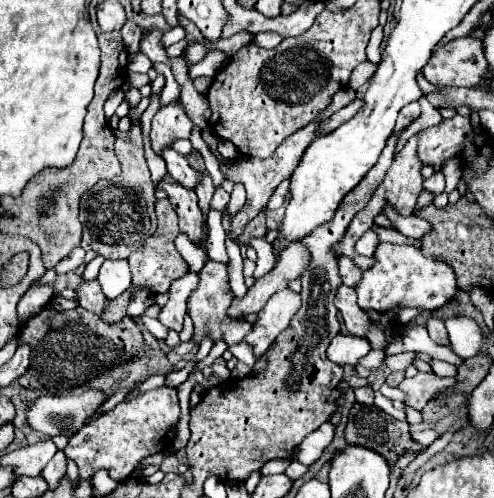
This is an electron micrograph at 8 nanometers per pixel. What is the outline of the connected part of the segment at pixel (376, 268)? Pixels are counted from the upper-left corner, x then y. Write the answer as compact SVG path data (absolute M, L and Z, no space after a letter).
M382 242L376 248L376 264L364 272L364 278L356 286L356 292L358 292L358 306L376 312L386 312L406 306L438 310L452 300L452 296L458 292L458 286L454 280L454 272L448 264L428 260L414 246L396 246L390 242Z

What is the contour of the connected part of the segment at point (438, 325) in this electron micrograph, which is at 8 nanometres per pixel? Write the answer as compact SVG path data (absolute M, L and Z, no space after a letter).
M430 318L428 324L426 324L426 328L428 328L428 334L434 342L444 346L450 345L448 330L446 330L446 326L444 326L442 320Z

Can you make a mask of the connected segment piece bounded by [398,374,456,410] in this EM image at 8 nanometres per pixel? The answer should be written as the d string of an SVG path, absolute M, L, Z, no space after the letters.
M416 374L410 380L402 380L398 388L406 394L406 404L422 410L430 400L448 388L454 388L456 378L440 378L436 374Z

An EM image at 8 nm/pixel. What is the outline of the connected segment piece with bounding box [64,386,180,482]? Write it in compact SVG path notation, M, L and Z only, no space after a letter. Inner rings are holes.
M158 388L138 394L132 400L120 402L114 410L102 414L90 422L78 436L72 436L64 448L68 460L78 464L78 474L82 479L91 479L98 470L108 470L110 478L126 480L136 464L166 448L172 434L176 434L176 424L180 418L178 396L174 388Z

